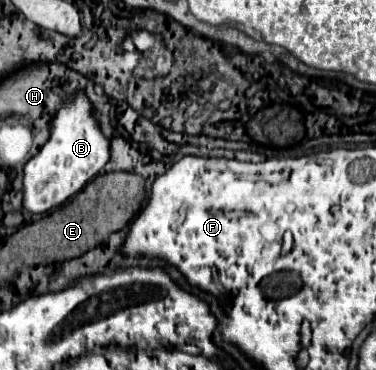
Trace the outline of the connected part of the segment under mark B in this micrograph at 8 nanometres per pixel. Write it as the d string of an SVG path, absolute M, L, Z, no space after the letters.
M78 90L78 92L74 92L72 96L68 96L62 102L60 110L52 118L48 142L24 166L24 188L22 188L24 198L22 198L22 208L32 212L32 214L46 214L48 210L64 204L70 196L80 192L106 166L108 160L110 160L110 140L106 140L106 136L104 136L104 132L102 132L102 128L98 124L98 118L94 116L94 104L86 96L86 92Z

